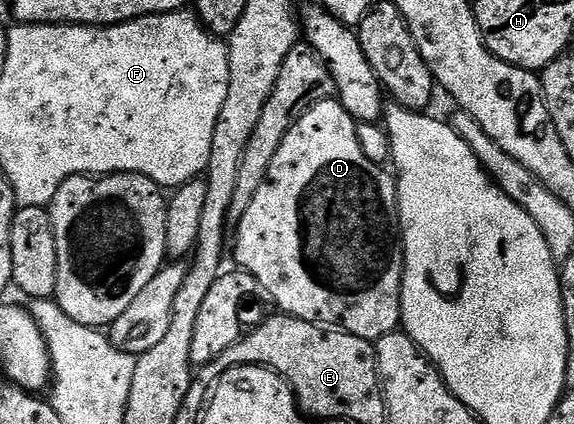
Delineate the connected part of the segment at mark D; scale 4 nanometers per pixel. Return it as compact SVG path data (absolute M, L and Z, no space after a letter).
M337 99L321 100L312 106L284 134L284 142L280 142L280 150L276 150L276 158L272 158L272 166L266 175L264 186L256 190L256 198L252 198L252 206L244 210L244 218L236 226L238 232L232 236L232 260L243 272L251 272L256 278L259 289L274 299L279 313L295 316L304 322L324 324L331 328L341 328L344 332L356 334L356 338L376 342L384 334L399 331L402 322L402 249L400 247L400 225L398 223L398 185L395 177L381 164L368 162L364 158L364 150L360 150L358 124L354 117L344 110Z

